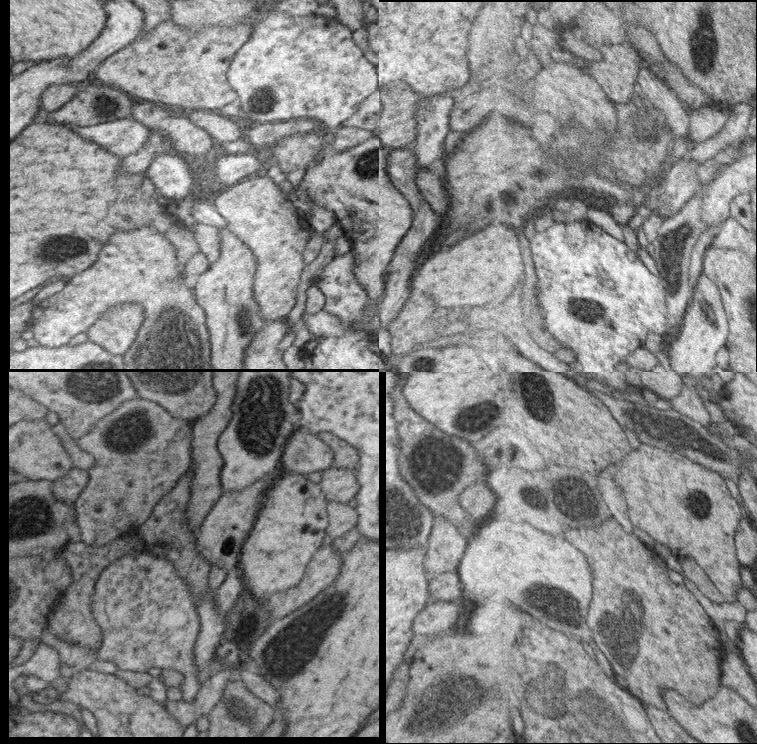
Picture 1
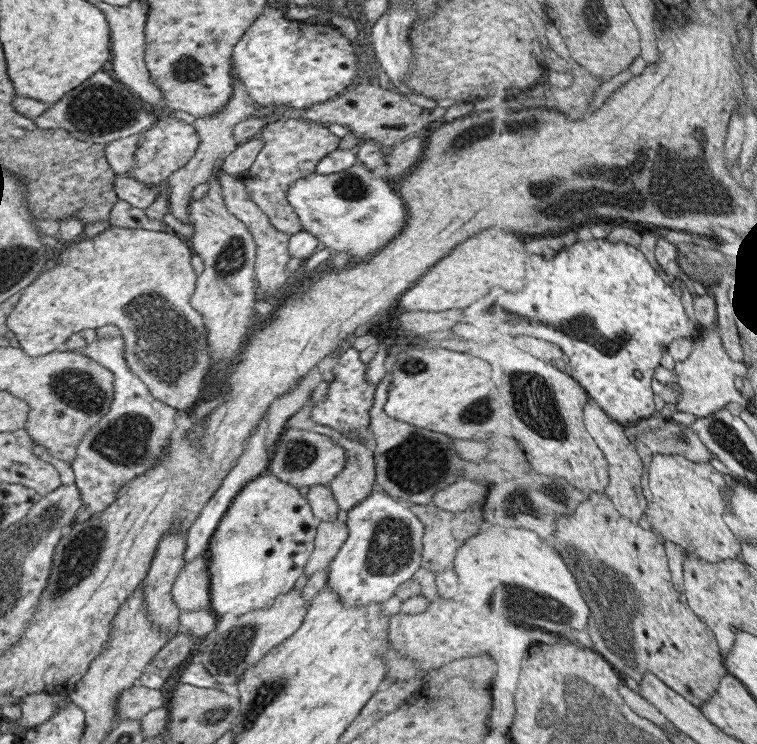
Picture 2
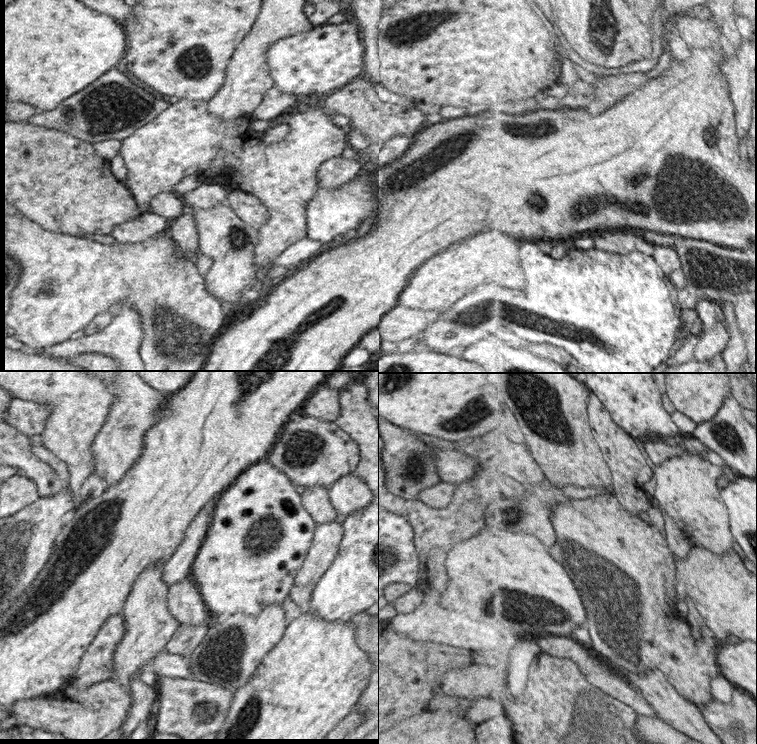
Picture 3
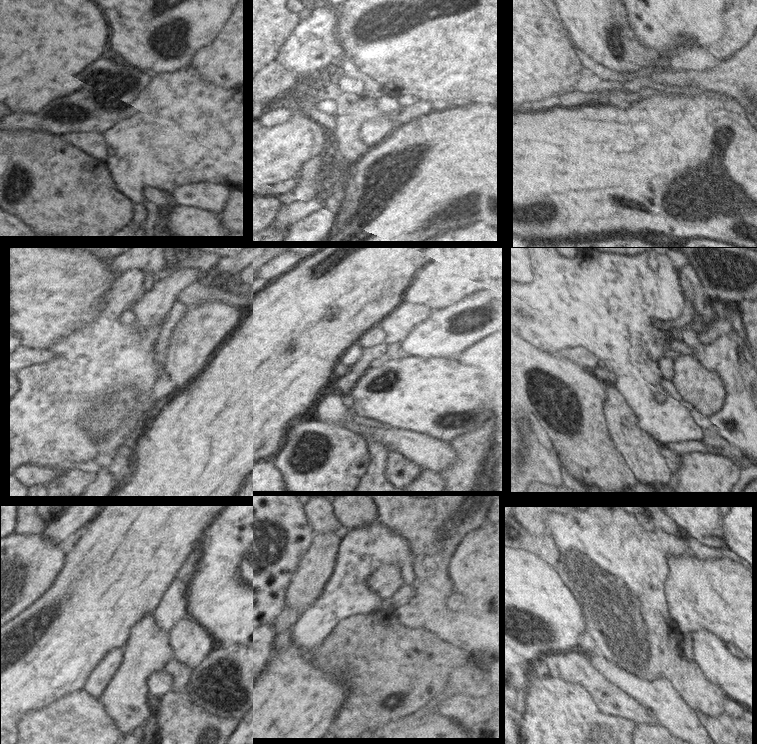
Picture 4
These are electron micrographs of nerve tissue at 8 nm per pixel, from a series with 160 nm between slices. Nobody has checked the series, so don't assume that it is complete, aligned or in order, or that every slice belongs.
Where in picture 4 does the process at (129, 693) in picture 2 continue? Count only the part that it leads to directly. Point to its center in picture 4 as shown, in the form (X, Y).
(75, 727)

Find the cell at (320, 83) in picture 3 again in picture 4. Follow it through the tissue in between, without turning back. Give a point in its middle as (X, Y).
(312, 45)

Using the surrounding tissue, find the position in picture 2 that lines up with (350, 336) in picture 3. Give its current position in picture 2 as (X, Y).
(345, 338)

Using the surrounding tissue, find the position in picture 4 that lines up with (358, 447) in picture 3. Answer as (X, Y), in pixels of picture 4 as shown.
(362, 452)

